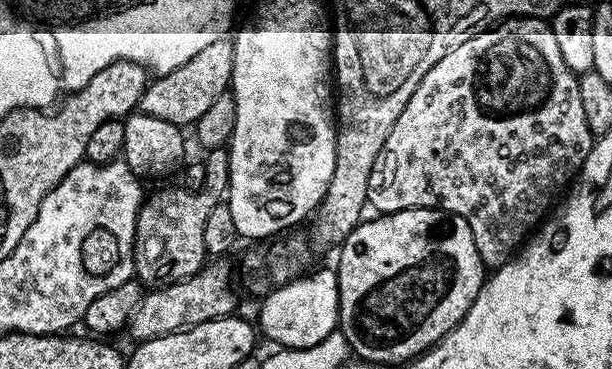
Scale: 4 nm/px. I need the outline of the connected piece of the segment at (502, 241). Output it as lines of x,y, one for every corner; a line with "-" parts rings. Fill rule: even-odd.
512,17
479,35
474,35
469,41
465,41
465,45
457,45
457,49
445,53
445,57
441,57
441,61
437,61
437,65
433,65
433,69
425,73
413,97
409,97
409,105
401,109
401,117
397,117
381,153
375,158
373,173
369,173
367,201
372,208
375,206
374,210
379,213
404,211
414,207
433,207
449,215
465,217
475,238
477,253
483,259
484,268
504,267
528,242
532,232
544,222
545,216
552,210
551,202
555,198
556,200
560,198
559,190
563,186
566,188
578,176
583,160
586,159
592,146
593,136
581,106
578,78
562,60
561,49
557,46
557,37
551,31
550,22
542,19

